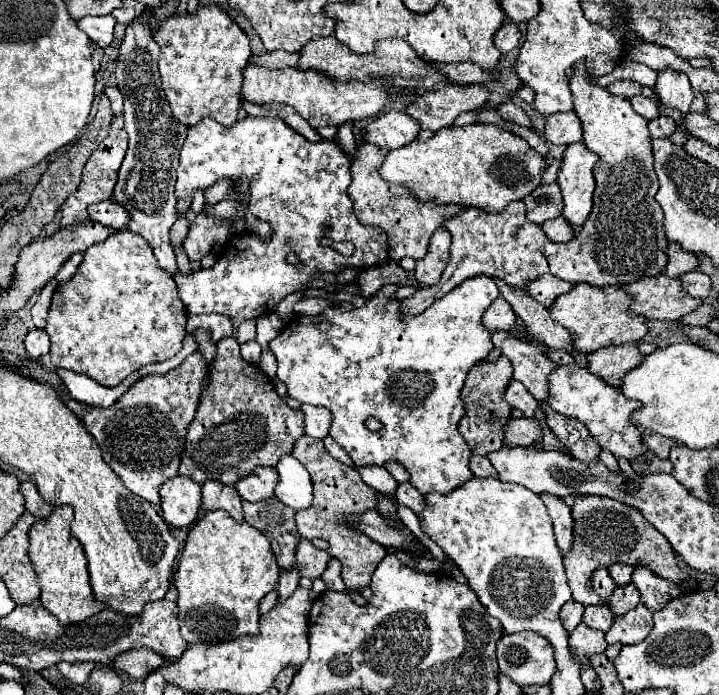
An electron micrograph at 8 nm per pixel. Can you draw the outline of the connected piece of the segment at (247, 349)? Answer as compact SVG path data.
M248 341L248 343L244 343L242 345L242 357L244 357L244 361L248 363L254 363L254 365L258 365L260 361L260 353L262 353L262 349L260 349L260 345L256 343L256 341Z

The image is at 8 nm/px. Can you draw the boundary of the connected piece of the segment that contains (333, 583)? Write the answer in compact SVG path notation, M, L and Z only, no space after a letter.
M330 559L326 571L322 573L322 579L324 579L324 583L328 585L328 589L334 589L334 591L344 591L344 589L346 589L346 587L344 587L344 581L342 581L342 577L340 577L340 571L342 571L340 563L338 563L336 559Z

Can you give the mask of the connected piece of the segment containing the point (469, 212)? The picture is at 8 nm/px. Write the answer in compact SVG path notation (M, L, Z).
M582 61L574 65L574 75L570 77L570 91L574 97L574 113L582 121L584 129L584 143L590 151L594 151L600 159L594 165L594 179L596 179L596 191L594 191L594 207L588 215L586 223L582 225L580 233L574 235L568 243L554 243L546 239L540 225L526 221L526 209L522 201L512 201L504 211L490 213L480 211L478 207L466 207L456 217L448 219L444 227L452 233L452 249L450 249L450 263L446 265L440 281L432 287L422 287L412 297L404 299L400 305L400 311L404 315L418 315L426 311L436 299L444 297L450 289L460 285L466 277L474 275L490 275L504 279L508 285L524 287L524 281L536 279L544 273L552 273L558 279L570 281L570 283L588 283L596 287L606 285L624 285L632 283L640 277L654 277L664 273L666 267L666 235L664 235L664 223L662 223L662 207L654 199L658 191L658 179L654 173L654 159L652 159L652 143L648 133L648 121L640 117L632 107L630 101L624 97L616 97L608 93L606 89L598 87L586 73L586 67Z

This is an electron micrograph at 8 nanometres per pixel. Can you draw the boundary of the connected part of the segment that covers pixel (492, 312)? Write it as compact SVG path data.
M498 297L482 315L482 325L492 331L512 331L516 329L516 313L512 311L510 303Z

